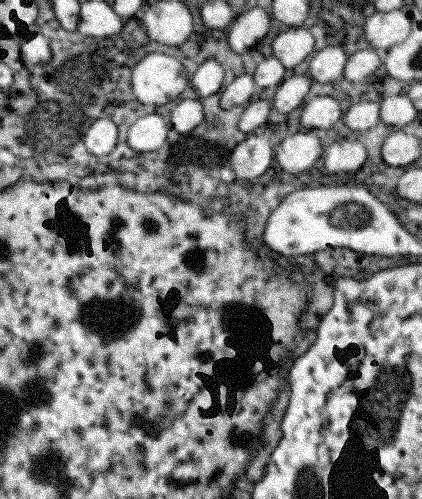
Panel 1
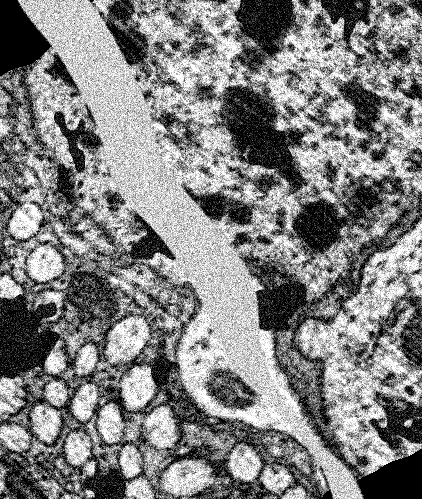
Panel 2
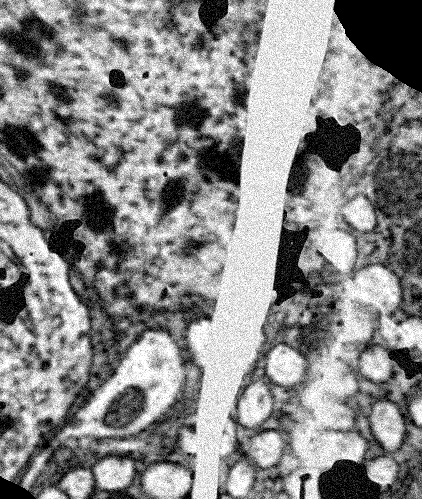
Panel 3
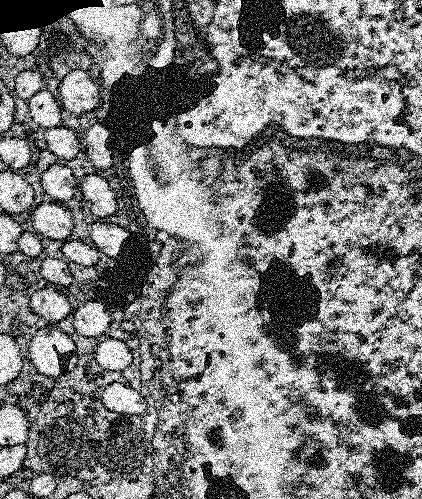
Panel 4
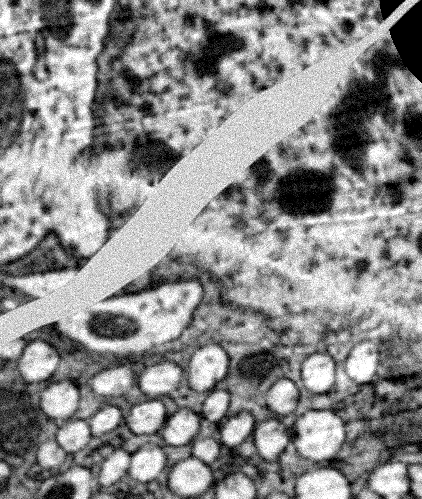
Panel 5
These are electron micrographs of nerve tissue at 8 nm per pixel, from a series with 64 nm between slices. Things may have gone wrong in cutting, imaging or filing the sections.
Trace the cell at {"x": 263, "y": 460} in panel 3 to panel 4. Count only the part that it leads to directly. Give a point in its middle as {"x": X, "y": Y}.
{"x": 58, "y": 181}

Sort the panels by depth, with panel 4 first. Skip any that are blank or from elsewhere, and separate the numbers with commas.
4, 5, 2, 1, 3

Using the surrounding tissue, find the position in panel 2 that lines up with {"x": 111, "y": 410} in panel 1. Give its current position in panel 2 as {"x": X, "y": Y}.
{"x": 328, "y": 74}

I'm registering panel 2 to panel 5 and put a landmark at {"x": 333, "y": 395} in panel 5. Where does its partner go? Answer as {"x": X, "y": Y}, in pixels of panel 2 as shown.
{"x": 16, "y": 263}

